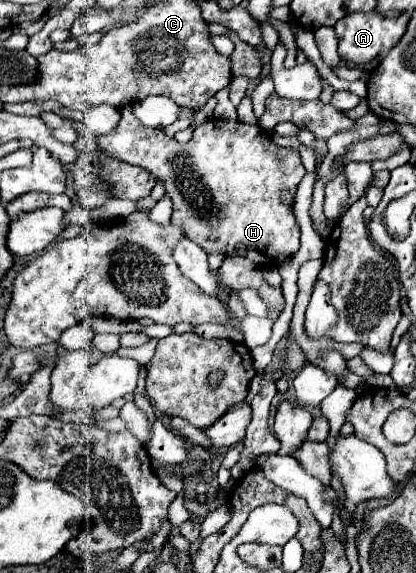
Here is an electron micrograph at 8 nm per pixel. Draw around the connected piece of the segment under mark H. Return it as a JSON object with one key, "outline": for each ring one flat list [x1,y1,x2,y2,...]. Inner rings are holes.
{"outline":[[131,105,121,107,121,123,109,133,97,139,99,149,111,157,143,167,153,173,155,179,165,183,165,191,173,201,171,223,179,225,185,235,197,241,205,251,219,253,223,257,243,255,255,263,273,263,281,257,291,257,299,249,299,225,293,211,281,201,281,193,295,193,305,175,301,155,295,149,279,147,269,135,263,135,257,125,245,125,241,121,209,119,195,127,189,143,177,143,169,139,161,129,145,127,131,111]]}

